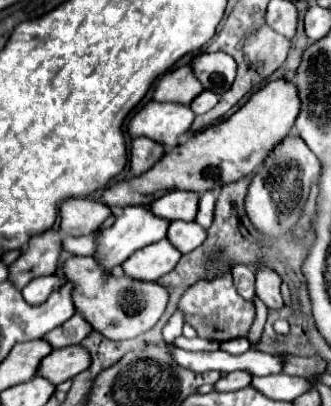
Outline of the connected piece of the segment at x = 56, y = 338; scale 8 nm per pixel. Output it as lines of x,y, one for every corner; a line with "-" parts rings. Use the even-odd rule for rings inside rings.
74,314
62,326
48,332
42,340
46,340
54,350
56,348
66,348
66,346
72,346
72,344
80,344
80,340
84,336
88,336
90,330
92,330
92,326
80,314

